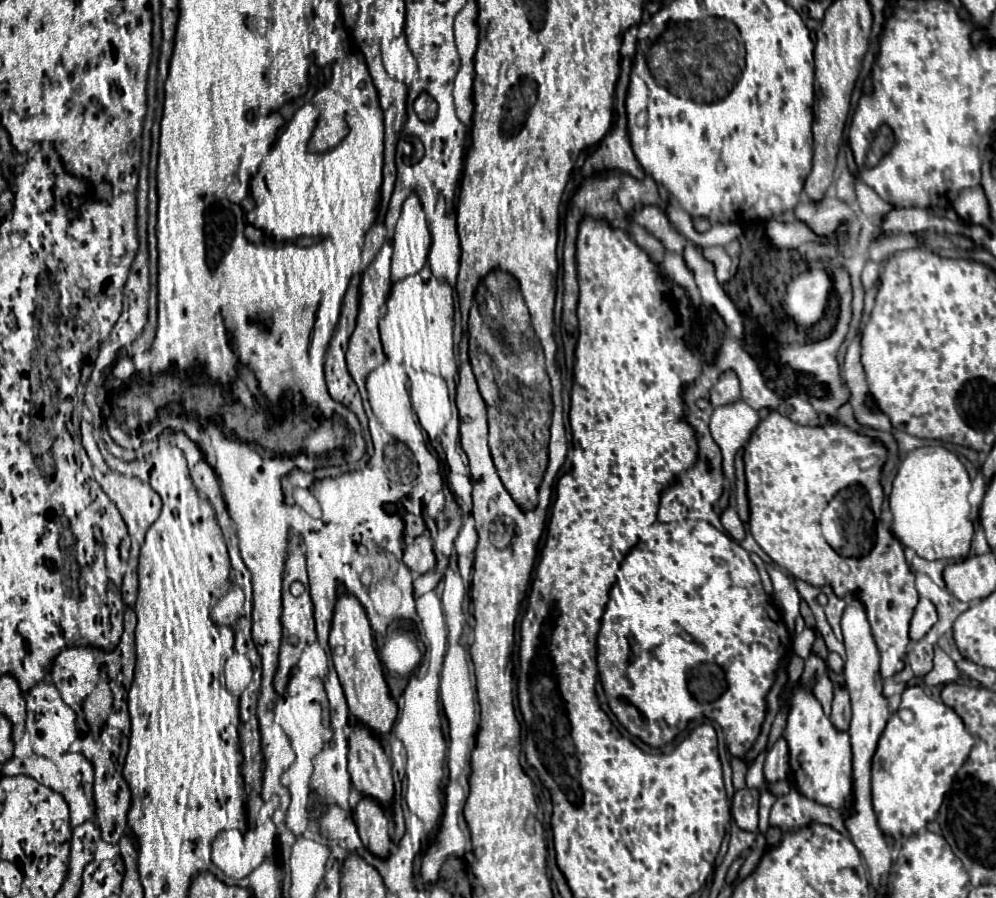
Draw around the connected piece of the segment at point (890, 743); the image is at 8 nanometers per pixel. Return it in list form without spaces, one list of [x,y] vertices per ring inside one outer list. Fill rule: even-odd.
[[[907,687],[903,691],[901,709],[911,709],[915,713],[913,723],[905,725],[899,719],[899,715],[893,713],[885,731],[879,737],[877,751],[873,755],[873,765],[871,765],[873,809],[875,809],[881,831],[891,835],[893,839],[911,836],[919,830],[925,829],[929,821],[937,819],[937,811],[945,799],[945,793],[952,789],[957,771],[969,757],[969,751],[975,743],[971,733],[965,729],[961,717],[951,707],[947,707],[943,701],[939,703],[939,701],[927,697],[921,687]]]

